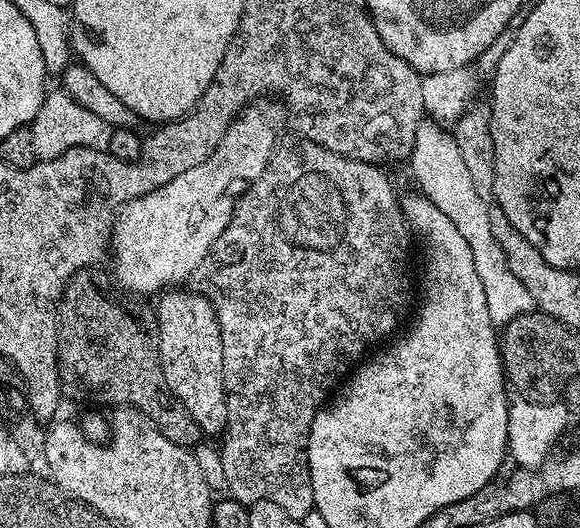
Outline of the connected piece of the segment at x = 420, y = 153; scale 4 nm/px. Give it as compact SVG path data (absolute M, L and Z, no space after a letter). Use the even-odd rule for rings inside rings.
M425 118L421 121L415 133L414 148L409 154L408 164L412 166L419 191L453 221L454 228L466 239L466 244L469 244L475 268L482 279L482 288L485 289L492 324L505 326L510 320L531 313L535 309L533 297L523 287L518 276L510 271L505 253L494 239L494 232L490 227L490 204L476 191L470 168L463 162L462 152L458 150L457 141L452 137L451 131L432 119Z

